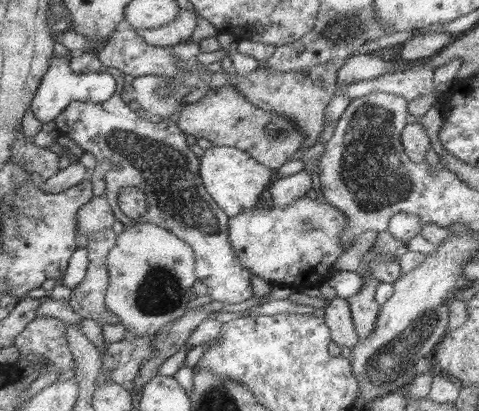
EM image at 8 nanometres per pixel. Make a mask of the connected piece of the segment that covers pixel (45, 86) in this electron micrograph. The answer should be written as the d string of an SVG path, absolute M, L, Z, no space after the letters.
M54 56L50 59L45 76L41 79L37 92L30 102L30 110L42 123L48 123L65 111L67 103L71 101L104 103L116 93L116 89L118 83L111 74L107 72L75 74L69 66L69 58Z

